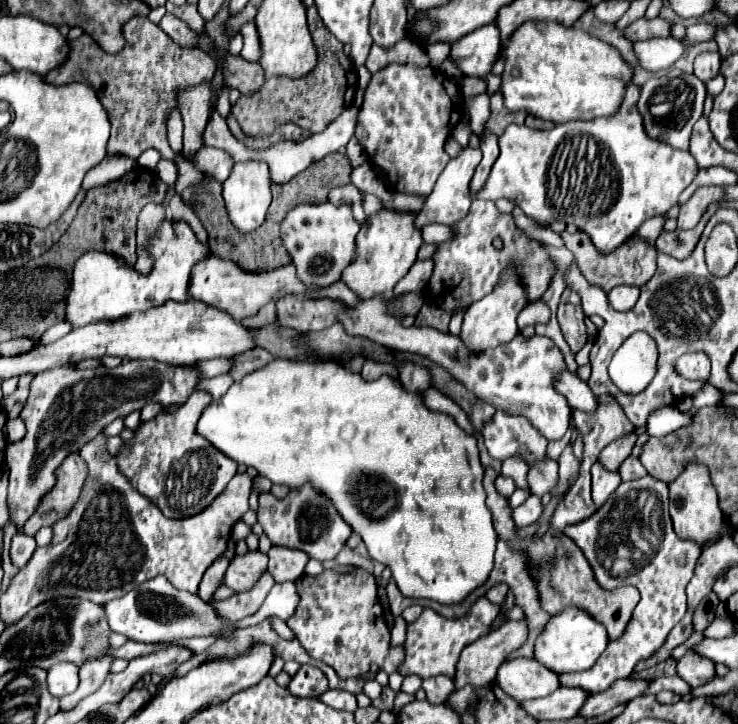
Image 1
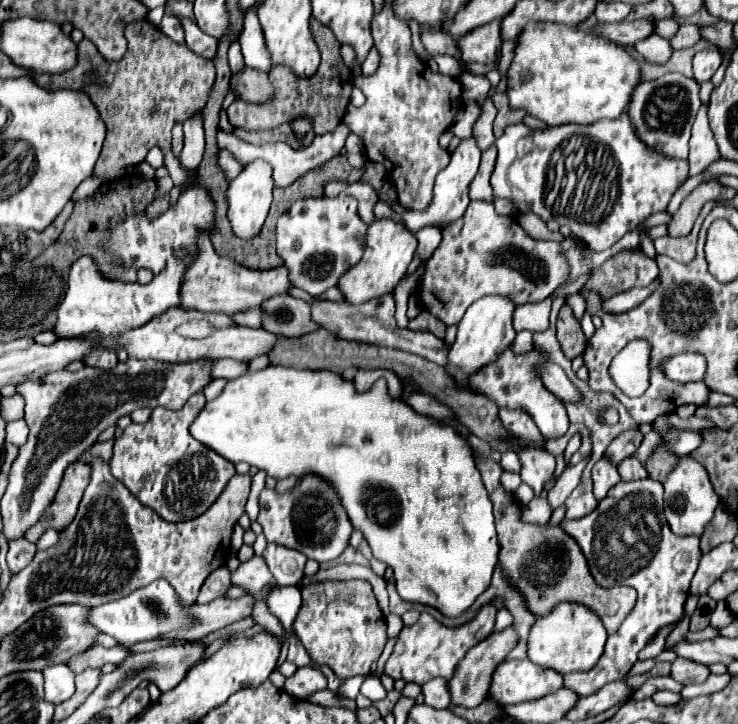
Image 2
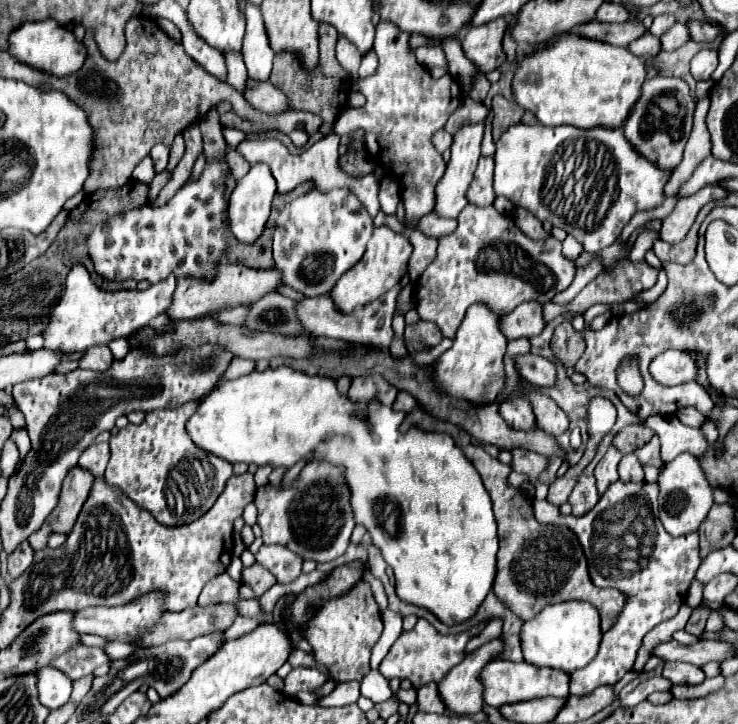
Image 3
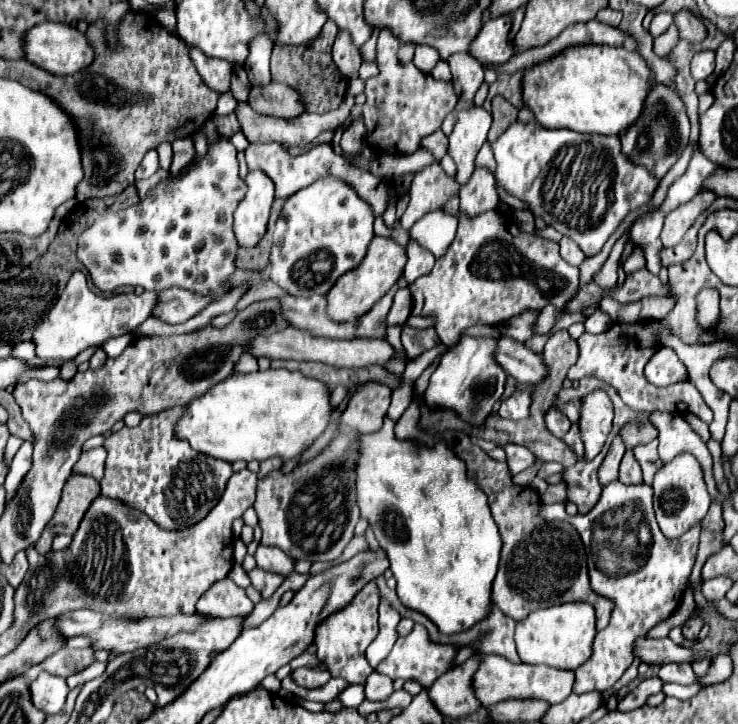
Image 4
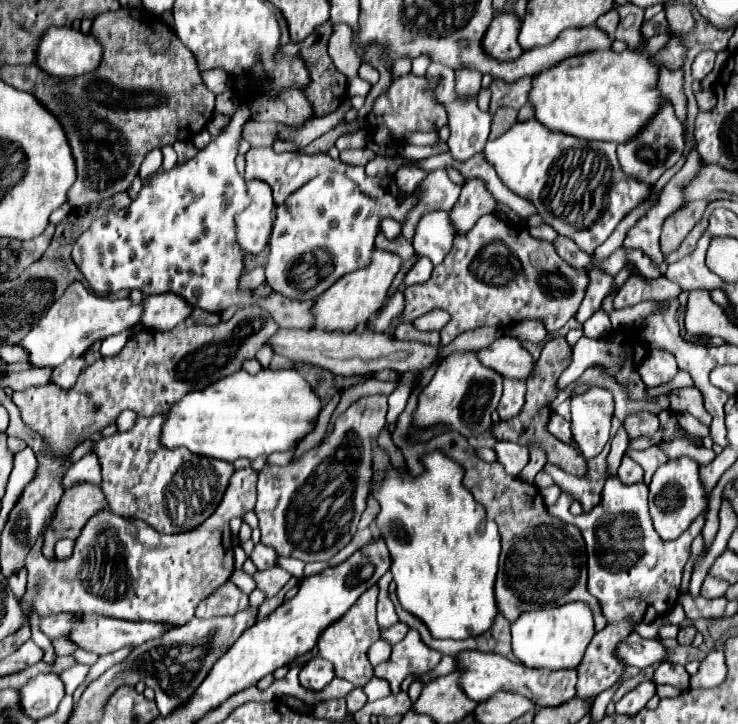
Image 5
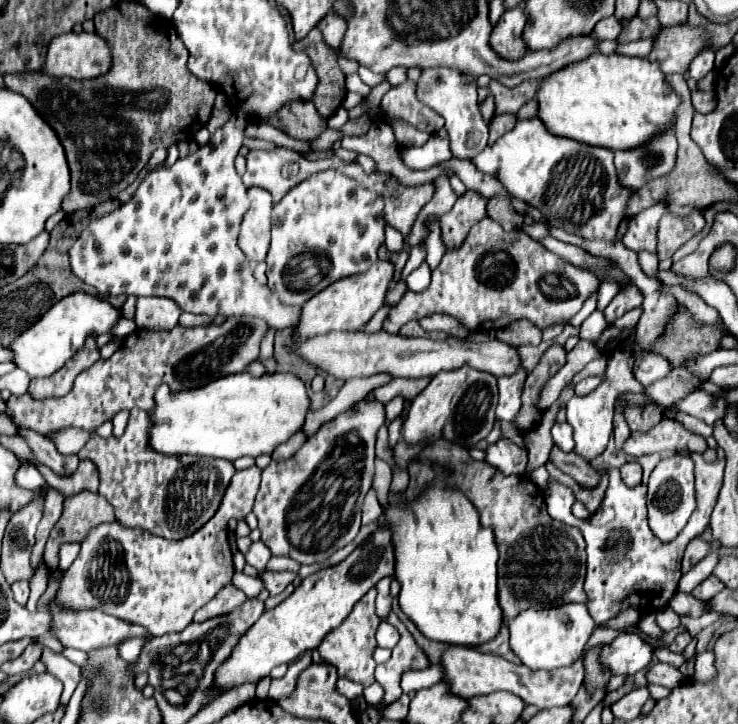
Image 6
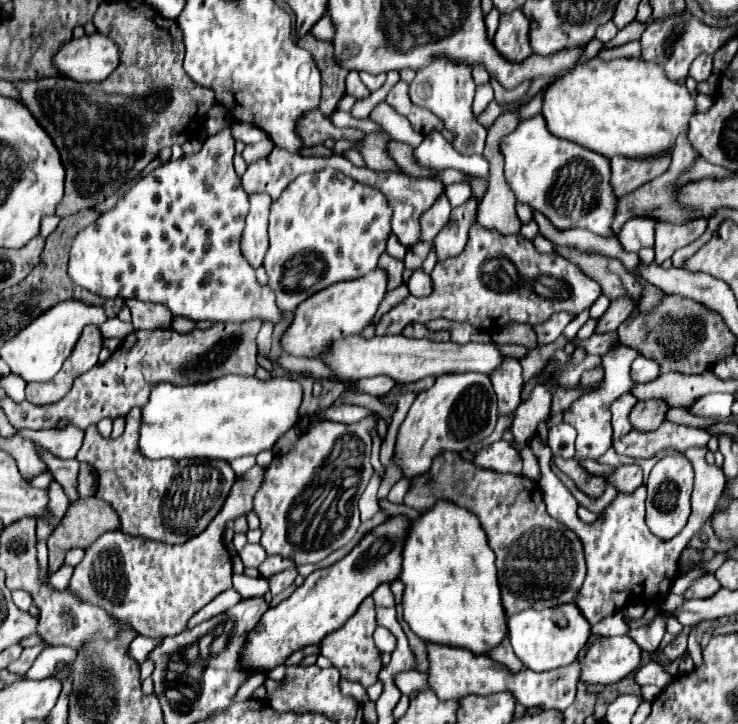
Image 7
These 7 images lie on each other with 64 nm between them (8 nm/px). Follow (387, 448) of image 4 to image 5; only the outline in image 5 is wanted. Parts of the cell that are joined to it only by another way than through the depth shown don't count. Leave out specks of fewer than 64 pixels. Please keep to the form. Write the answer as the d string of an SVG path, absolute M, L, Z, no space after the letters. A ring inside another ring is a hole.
M372 438L372 476L384 474L384 478L380 484L376 484L374 478L370 480L368 498L374 498L380 504L374 524L390 550L390 570L398 586L396 594L402 608L422 618L434 638L462 640L488 630L498 612L494 602L494 580L500 556L500 534L498 526L486 520L486 508L476 502L468 488L464 488L464 468L460 468L460 464L448 458L442 450L436 450L434 454L422 456L422 466L424 472L420 476L412 476L408 468L398 470L390 462L386 450L378 446L378 438Z

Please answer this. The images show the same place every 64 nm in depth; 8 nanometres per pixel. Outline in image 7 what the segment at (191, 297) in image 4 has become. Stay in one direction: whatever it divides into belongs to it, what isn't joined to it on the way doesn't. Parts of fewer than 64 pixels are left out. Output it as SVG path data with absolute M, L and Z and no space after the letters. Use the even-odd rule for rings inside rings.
M126 300L132 312L132 324L136 330L152 330L152 328L170 328L174 314L164 304L142 302L142 300Z

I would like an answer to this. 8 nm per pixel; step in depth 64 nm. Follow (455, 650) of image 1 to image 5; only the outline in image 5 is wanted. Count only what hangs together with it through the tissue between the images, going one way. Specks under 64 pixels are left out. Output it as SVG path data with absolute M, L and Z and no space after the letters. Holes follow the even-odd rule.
M410 630L402 642L398 642L398 644L392 646L392 656L390 656L386 662L382 662L382 664L378 664L378 666L374 668L374 676L386 678L386 680L390 682L390 686L392 686L392 692L398 692L398 690L400 690L400 682L402 682L404 678L408 678L408 676L412 676L412 674L416 674L416 676L430 674L430 672L440 664L440 660L442 660L442 654L440 654L438 650L434 650L434 648L428 648L428 646L420 640L418 630Z

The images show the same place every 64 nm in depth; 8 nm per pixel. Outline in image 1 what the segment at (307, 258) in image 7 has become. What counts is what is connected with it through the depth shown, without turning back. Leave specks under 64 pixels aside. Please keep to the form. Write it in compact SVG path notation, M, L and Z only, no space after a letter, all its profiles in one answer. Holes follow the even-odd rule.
M332 202L326 204L302 204L290 210L282 222L282 240L286 250L296 264L300 280L304 284L320 284L330 286L340 280L342 270L352 262L356 254L356 234L360 224L354 220L348 206L334 206Z

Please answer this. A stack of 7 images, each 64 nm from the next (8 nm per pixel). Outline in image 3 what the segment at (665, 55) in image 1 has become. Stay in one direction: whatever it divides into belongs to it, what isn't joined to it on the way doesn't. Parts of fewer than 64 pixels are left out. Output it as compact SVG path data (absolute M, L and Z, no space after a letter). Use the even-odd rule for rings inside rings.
M646 32L646 36L642 36L640 40L634 40L628 50L636 56L658 56L662 52L662 42L658 36Z

